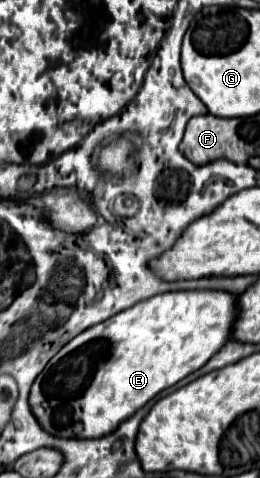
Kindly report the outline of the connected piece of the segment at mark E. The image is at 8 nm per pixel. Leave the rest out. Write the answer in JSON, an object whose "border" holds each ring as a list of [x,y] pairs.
{"border":[[[175,290],[137,302],[135,306],[115,314],[113,318],[83,330],[47,362],[29,394],[33,414],[37,414],[39,422],[45,426],[45,430],[49,430],[49,434],[65,438],[69,436],[71,420],[83,420],[83,430],[75,436],[105,436],[113,432],[125,418],[131,418],[159,392],[171,388],[191,372],[205,366],[231,340],[237,314],[239,294],[233,294],[229,290]]]}

